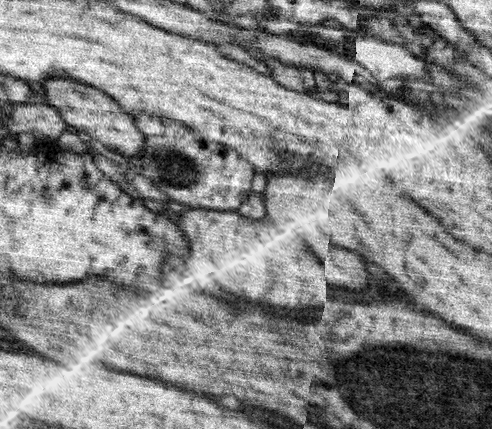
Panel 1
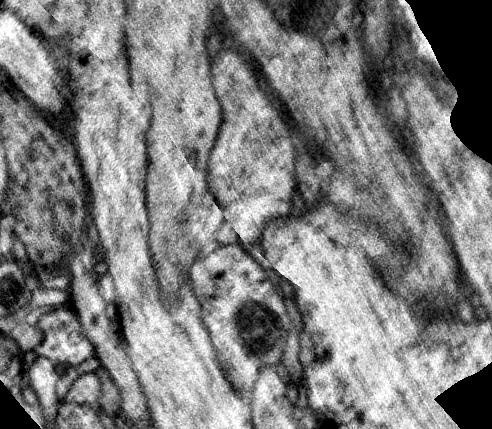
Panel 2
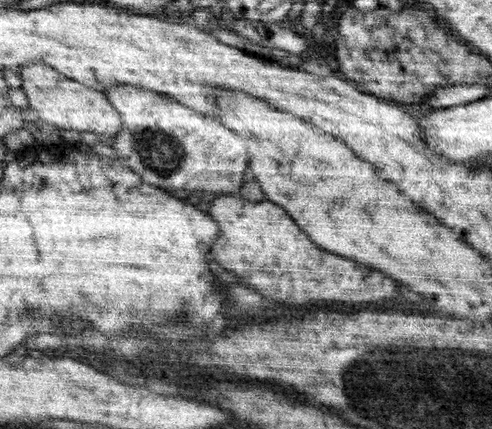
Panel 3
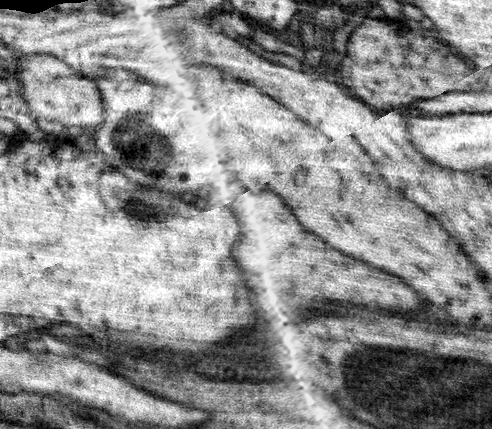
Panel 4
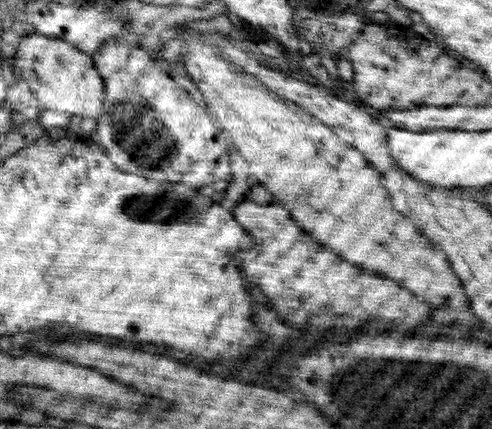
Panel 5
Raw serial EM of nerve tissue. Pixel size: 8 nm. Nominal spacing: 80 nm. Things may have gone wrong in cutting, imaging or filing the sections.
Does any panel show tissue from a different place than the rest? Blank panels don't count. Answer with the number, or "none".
none

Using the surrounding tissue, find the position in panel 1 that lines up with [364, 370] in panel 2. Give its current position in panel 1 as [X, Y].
[66, 220]

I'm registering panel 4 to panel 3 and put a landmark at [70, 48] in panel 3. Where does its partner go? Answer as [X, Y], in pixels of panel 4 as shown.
[84, 46]

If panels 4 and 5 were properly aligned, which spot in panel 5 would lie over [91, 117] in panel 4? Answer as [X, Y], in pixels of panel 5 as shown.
[102, 112]

